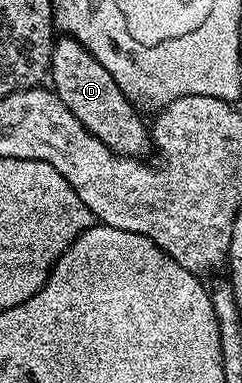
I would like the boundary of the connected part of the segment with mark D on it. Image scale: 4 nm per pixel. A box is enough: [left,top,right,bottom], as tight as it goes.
[49,37,151,159]

